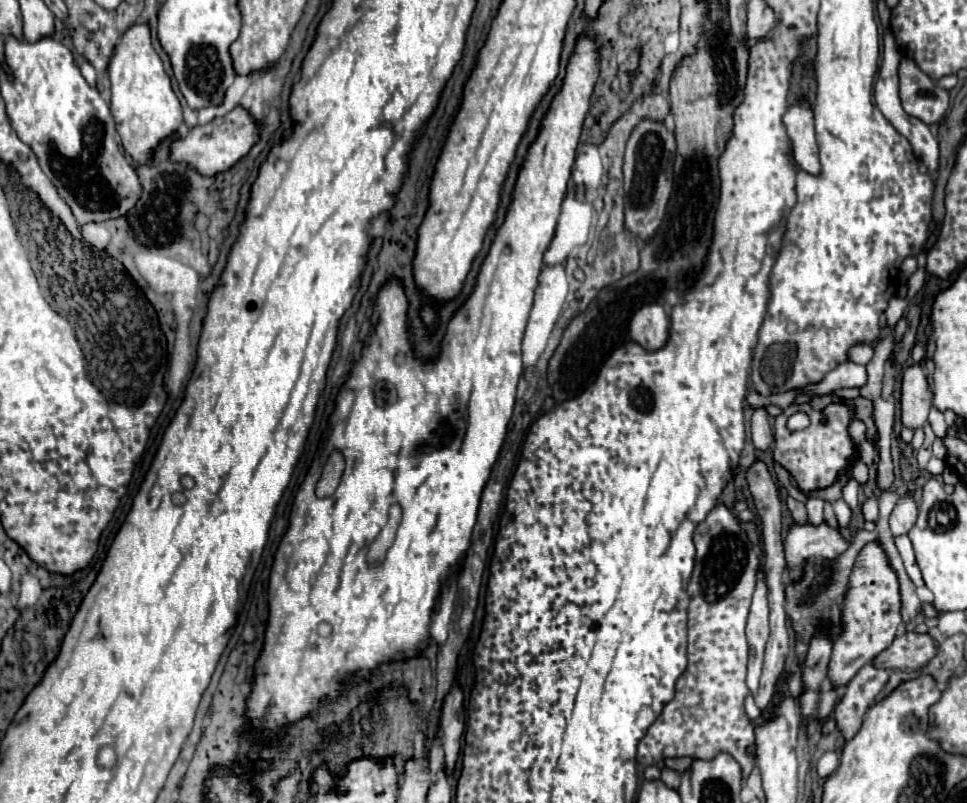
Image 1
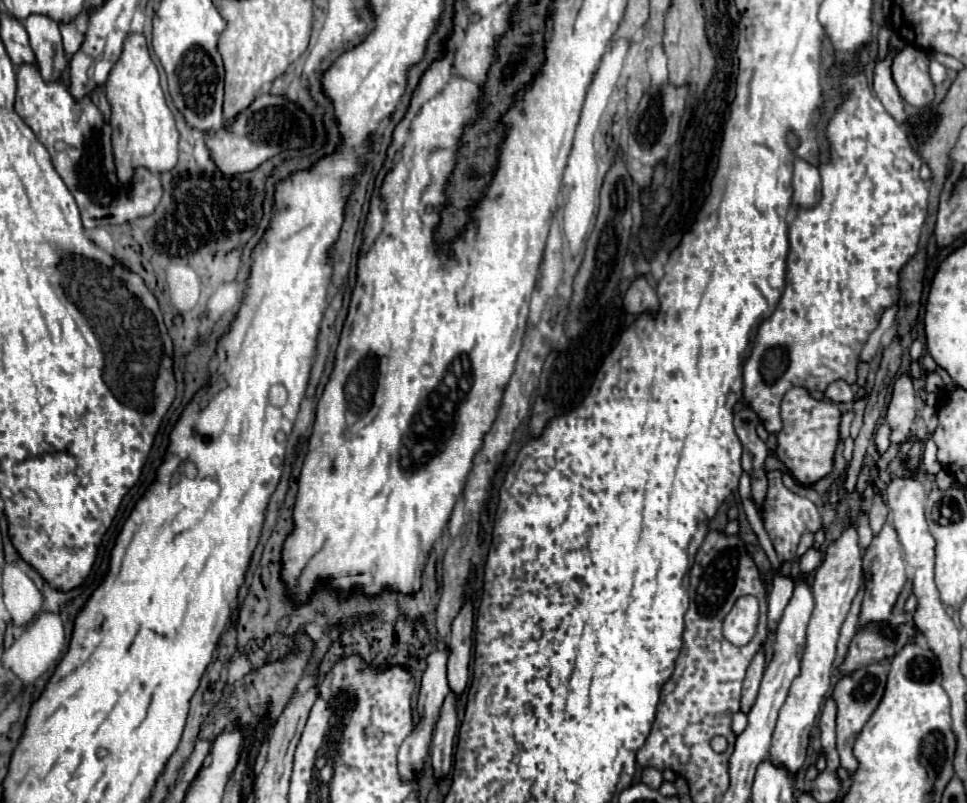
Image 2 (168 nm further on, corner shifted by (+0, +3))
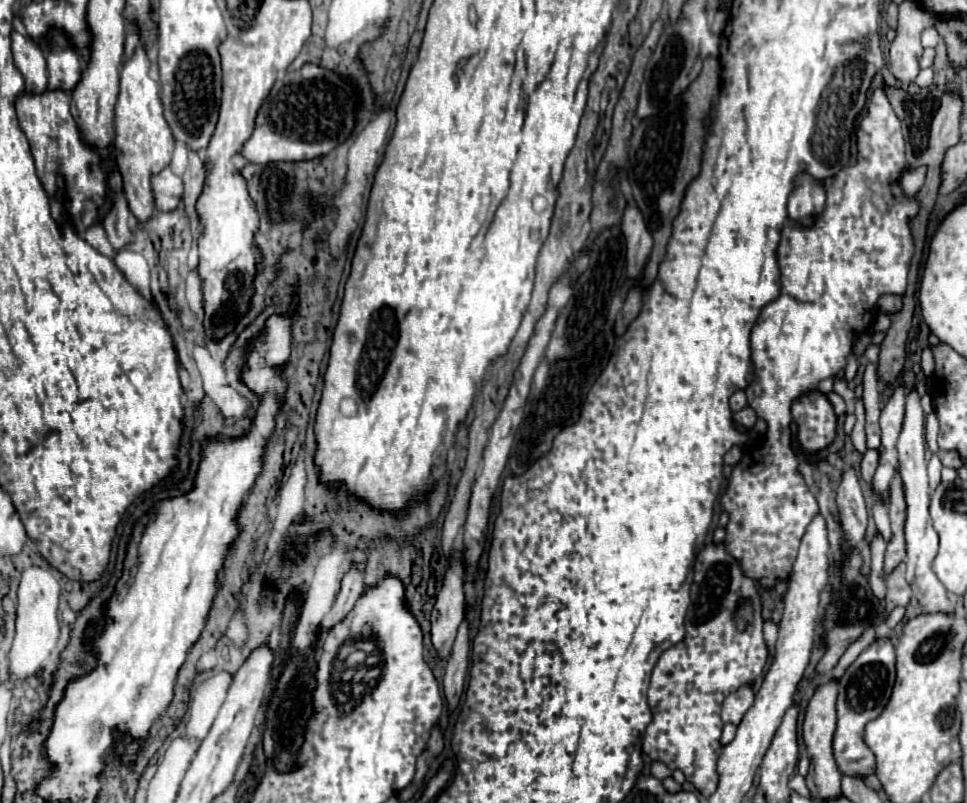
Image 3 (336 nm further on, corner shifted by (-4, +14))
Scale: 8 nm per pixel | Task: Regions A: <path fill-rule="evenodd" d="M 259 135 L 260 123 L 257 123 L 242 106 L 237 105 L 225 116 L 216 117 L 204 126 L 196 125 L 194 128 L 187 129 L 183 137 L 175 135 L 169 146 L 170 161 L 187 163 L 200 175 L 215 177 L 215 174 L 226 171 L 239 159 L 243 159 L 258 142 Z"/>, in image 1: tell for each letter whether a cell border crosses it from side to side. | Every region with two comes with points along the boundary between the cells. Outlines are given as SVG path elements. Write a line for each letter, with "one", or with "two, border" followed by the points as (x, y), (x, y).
A: one

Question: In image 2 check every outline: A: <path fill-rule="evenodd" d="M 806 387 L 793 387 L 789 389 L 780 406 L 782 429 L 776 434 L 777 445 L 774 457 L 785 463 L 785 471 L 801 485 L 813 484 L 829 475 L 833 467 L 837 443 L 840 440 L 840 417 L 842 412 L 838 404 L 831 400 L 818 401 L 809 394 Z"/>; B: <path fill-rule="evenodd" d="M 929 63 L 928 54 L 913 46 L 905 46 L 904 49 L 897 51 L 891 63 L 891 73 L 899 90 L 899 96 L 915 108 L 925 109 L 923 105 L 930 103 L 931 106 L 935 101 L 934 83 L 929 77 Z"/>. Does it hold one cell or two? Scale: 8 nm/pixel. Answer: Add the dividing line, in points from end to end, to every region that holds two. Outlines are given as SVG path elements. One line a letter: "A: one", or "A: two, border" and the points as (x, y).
A: one
B: one

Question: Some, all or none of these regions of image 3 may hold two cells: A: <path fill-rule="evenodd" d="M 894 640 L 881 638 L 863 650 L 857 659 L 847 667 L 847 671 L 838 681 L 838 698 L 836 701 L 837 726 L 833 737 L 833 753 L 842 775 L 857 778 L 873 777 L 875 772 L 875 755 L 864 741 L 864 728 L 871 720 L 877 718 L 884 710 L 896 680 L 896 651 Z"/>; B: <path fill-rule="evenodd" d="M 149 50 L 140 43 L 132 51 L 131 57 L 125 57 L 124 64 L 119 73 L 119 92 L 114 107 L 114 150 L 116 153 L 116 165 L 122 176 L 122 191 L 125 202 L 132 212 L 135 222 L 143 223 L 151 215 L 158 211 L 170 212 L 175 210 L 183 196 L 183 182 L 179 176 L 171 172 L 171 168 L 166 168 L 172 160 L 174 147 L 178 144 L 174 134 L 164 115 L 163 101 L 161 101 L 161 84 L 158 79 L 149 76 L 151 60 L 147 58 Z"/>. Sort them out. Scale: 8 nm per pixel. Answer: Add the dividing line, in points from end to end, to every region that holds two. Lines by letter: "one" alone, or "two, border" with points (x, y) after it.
A: one
B: two, border (165, 168), (163, 167), (154, 173), (149, 179), (156, 211)

